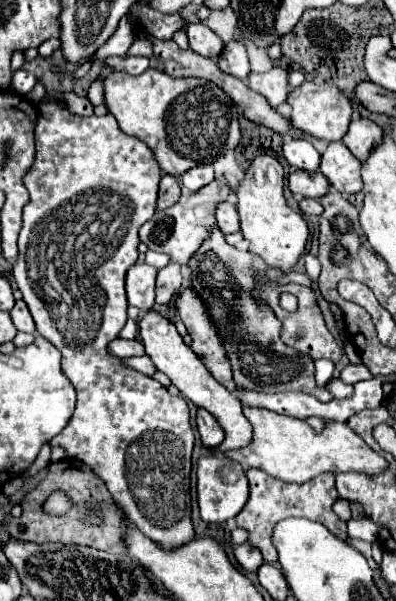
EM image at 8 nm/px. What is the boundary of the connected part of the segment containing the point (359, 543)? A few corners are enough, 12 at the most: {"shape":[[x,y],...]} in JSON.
{"shape":[[347,537],[346,541],[366,557],[369,566],[377,570],[371,556],[370,543]]}

